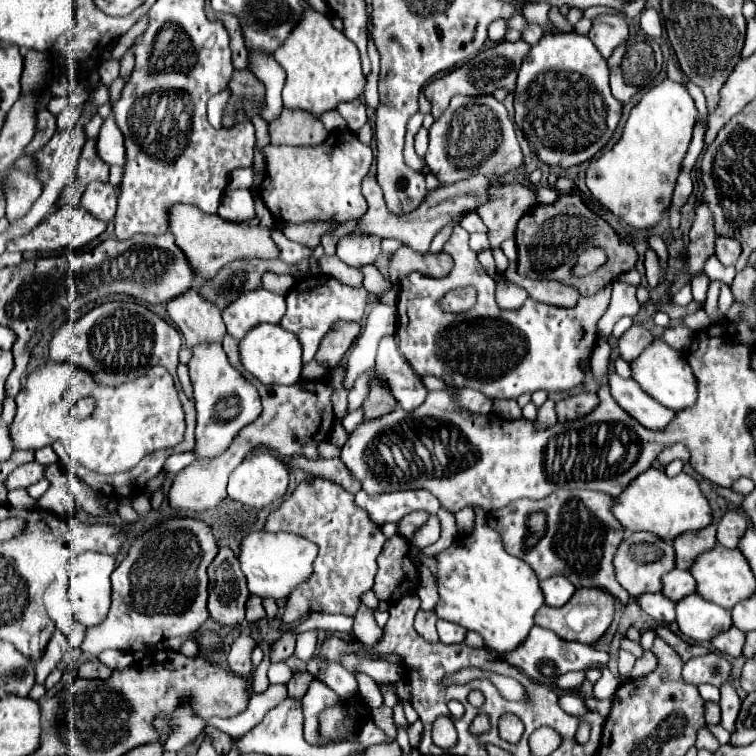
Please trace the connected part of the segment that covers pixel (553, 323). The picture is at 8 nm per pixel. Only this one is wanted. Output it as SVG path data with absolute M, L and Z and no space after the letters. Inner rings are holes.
M460 225L452 229L452 235L446 243L446 253L454 259L454 269L450 271L450 275L434 279L424 277L420 273L408 273L406 277L400 279L402 289L398 299L398 329L396 329L398 347L418 375L434 375L446 383L452 383L454 375L462 375L468 379L470 387L476 387L490 399L516 399L522 393L534 393L538 389L568 391L584 383L586 375L584 371L580 371L578 363L580 359L590 355L590 349L596 343L598 337L596 323L606 311L612 285L602 287L598 293L590 297L580 297L578 305L572 309L528 299L524 307L506 311L500 309L496 303L496 281L478 263L476 253L468 247L468 231L464 231ZM462 287L472 287L476 291L476 305L462 313L442 311L440 301L446 297L446 293Z

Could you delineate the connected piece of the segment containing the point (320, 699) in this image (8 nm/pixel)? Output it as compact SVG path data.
M312 681L310 689L306 691L304 699L302 699L302 709L304 709L304 737L308 743L320 743L320 735L318 735L318 713L326 707L334 707L340 703L340 697L326 689L326 685Z

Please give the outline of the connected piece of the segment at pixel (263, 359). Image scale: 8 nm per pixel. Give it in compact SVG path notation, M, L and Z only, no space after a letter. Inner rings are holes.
M262 323L250 329L246 337L238 343L238 353L244 369L264 385L294 385L300 379L302 349L298 345L298 339L294 337L294 333L278 325Z

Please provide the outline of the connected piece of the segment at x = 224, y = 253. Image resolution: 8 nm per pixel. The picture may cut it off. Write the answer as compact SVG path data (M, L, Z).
M174 205L174 209L170 209L168 225L170 233L176 239L176 245L186 255L190 269L202 283L210 281L230 261L250 259L250 257L260 257L260 259L278 257L278 247L270 239L270 229L262 225L256 227L230 225L222 221L218 215L198 213L198 209L194 209L192 205Z

